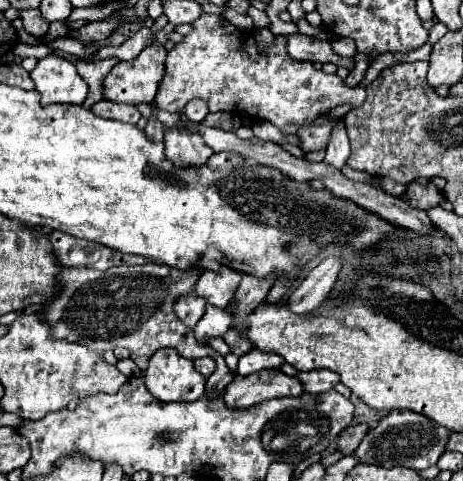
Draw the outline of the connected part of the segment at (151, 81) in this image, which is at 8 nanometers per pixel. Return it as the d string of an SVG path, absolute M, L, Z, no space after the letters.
M152 43L136 59L120 61L104 77L102 99L112 101L112 103L130 103L130 105L140 105L140 103L154 101L154 95L158 91L158 83L164 75L164 59L166 59L166 49L160 43Z

